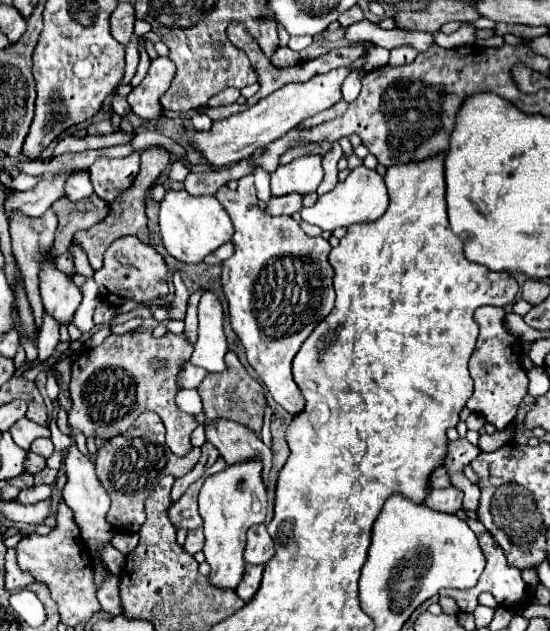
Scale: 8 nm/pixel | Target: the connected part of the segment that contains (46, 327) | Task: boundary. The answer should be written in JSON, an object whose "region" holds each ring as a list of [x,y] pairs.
{"region":[[[43,313],[41,327],[37,329],[37,349],[39,361],[47,361],[59,343],[59,323],[49,313]]]}

